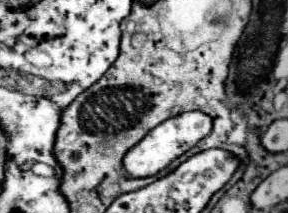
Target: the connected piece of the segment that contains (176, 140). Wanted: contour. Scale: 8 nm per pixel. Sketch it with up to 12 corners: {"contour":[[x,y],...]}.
{"contour":[[201,111],[171,117],[123,157],[129,179],[151,177],[211,131]]}

